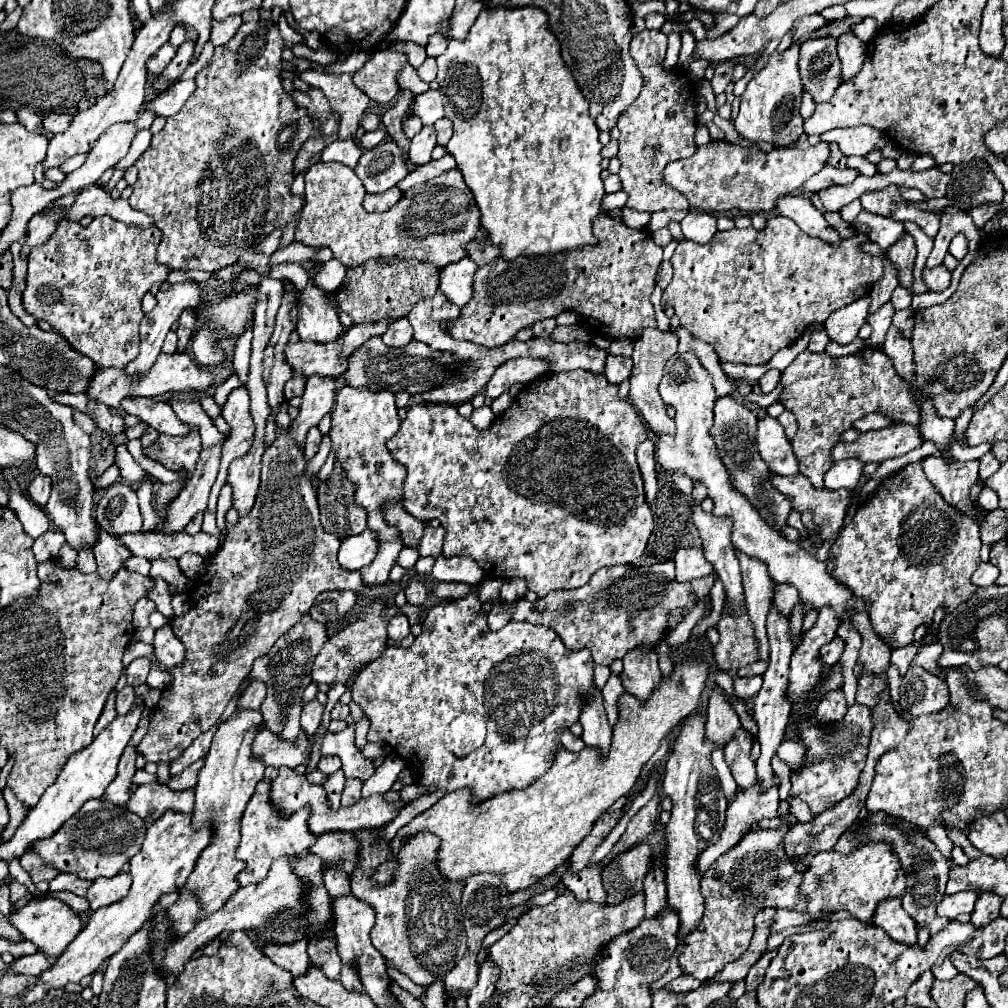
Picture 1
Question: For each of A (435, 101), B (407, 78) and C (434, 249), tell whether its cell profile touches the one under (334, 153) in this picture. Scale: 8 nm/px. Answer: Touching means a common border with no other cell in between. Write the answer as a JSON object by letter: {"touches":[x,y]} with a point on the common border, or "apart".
{"A":"apart","B":"apart","C":{"touches":[340,162]}}

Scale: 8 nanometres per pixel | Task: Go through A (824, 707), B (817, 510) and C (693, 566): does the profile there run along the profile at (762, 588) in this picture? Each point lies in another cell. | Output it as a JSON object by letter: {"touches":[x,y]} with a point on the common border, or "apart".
{"A":"apart","B":"apart","C":"apart"}

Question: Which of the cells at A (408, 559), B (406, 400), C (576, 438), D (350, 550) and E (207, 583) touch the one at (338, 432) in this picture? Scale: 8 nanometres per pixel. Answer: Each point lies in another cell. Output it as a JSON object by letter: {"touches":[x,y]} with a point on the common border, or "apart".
{"A":{"touches":[399,554]},"B":{"touches":[395,402]},"C":{"touches":[398,461]},"D":{"touches":[376,549]},"E":{"touches":[370,585]}}

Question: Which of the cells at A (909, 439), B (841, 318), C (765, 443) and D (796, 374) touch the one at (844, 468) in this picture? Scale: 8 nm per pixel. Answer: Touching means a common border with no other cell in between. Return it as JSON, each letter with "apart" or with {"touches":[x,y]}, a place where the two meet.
{"A":{"touches":[850,457]},"B":"apart","C":"apart","D":{"touches":[825,473]}}

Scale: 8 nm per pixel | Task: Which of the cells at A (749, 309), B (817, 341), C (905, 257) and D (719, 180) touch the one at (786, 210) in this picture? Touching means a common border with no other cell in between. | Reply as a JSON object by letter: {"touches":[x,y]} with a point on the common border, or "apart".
{"A":{"touches":[804,231]},"B":"apart","C":"apart","D":{"touches":[783,196]}}

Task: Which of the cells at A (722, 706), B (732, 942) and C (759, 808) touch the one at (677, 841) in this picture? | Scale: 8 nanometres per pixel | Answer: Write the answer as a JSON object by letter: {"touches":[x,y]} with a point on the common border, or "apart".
{"A":{"touches":[704,734]},"B":{"touches":[696,927]},"C":{"touches":[712,843]}}

